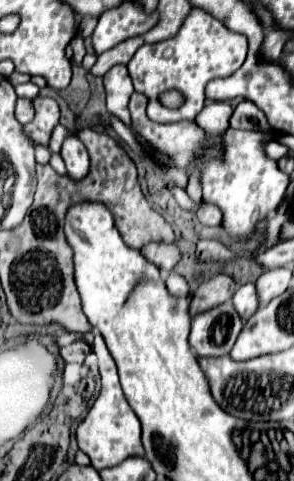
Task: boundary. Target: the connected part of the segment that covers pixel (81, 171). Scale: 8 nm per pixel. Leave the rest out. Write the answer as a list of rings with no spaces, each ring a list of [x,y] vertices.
[[[67,134],[61,146],[61,156],[65,160],[67,166],[67,174],[73,180],[79,180],[85,176],[87,168],[89,168],[89,156],[87,150],[83,146],[83,142],[77,138],[77,134]]]

